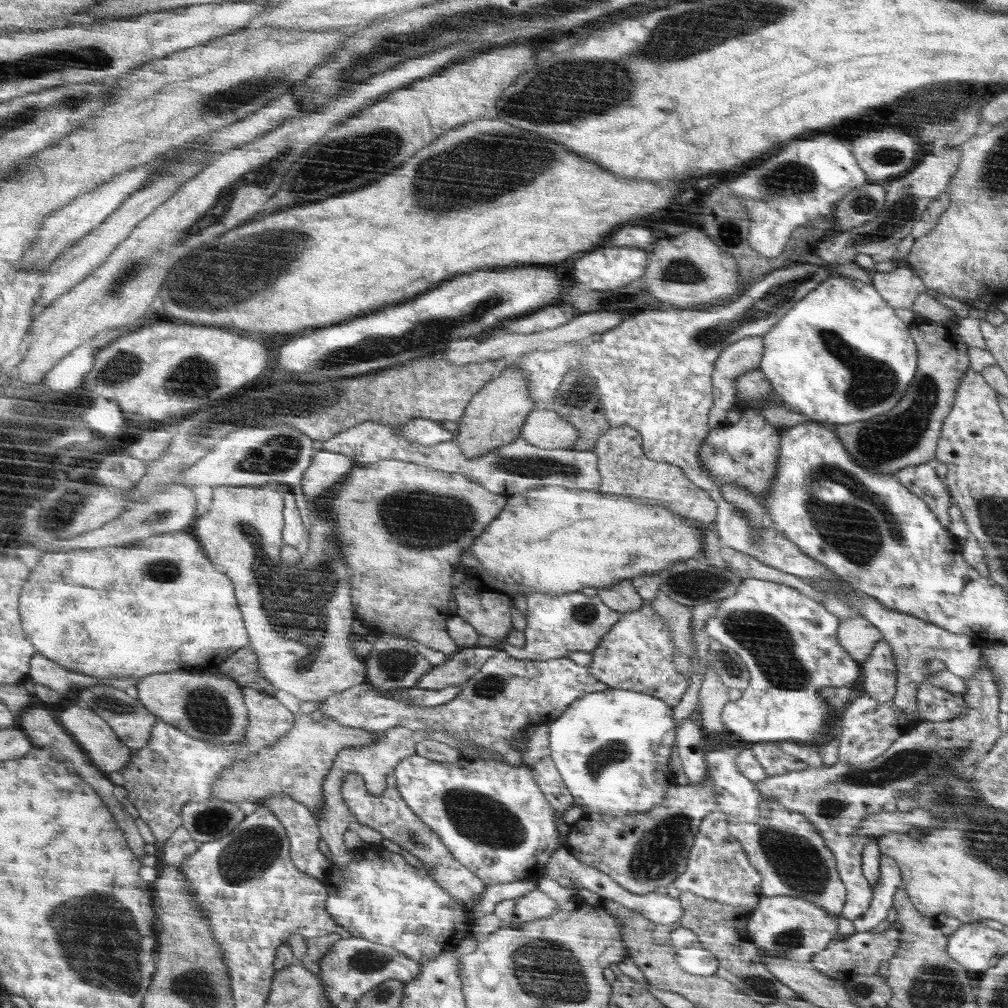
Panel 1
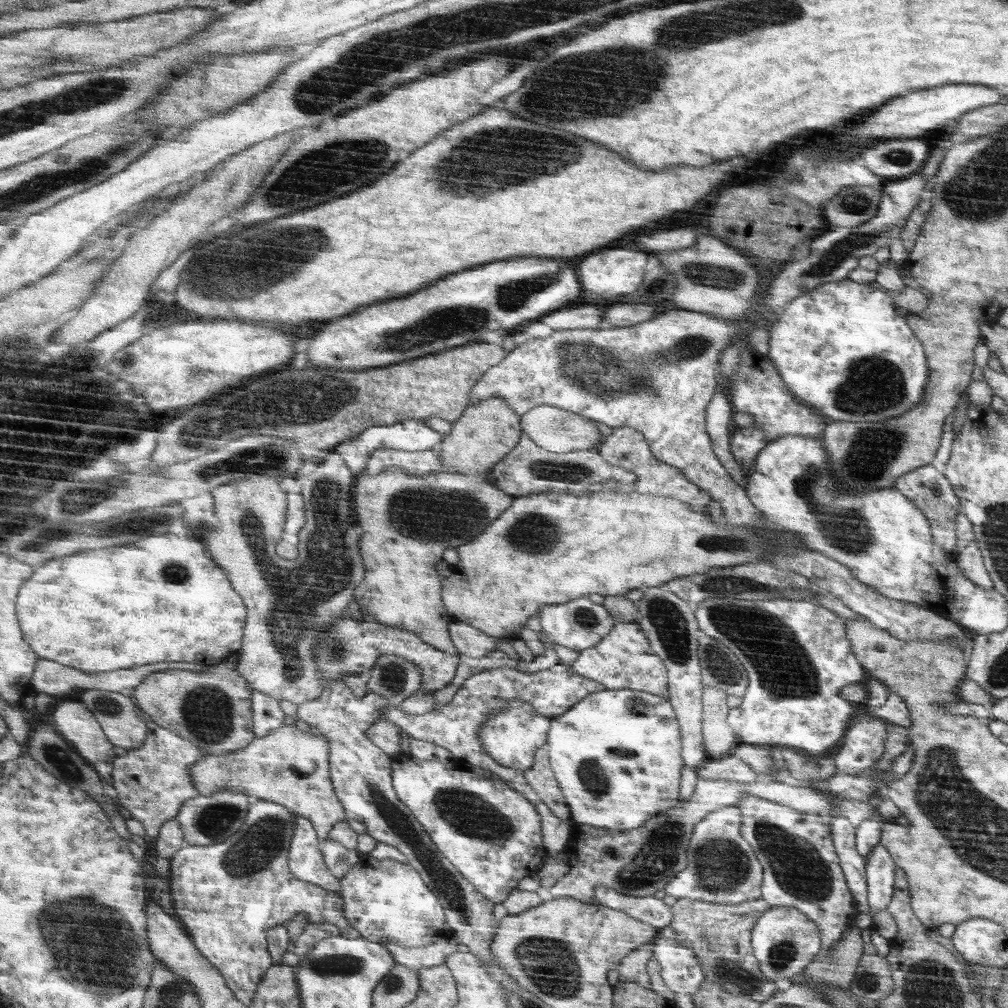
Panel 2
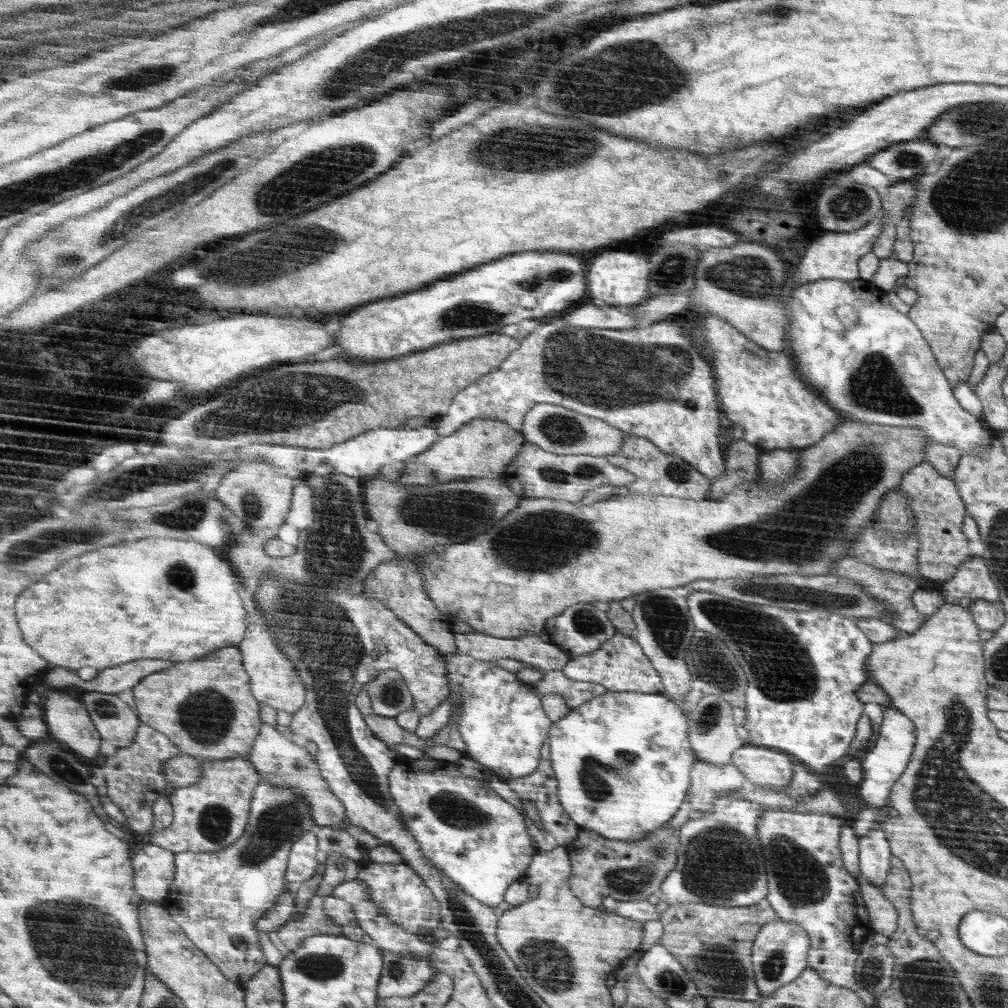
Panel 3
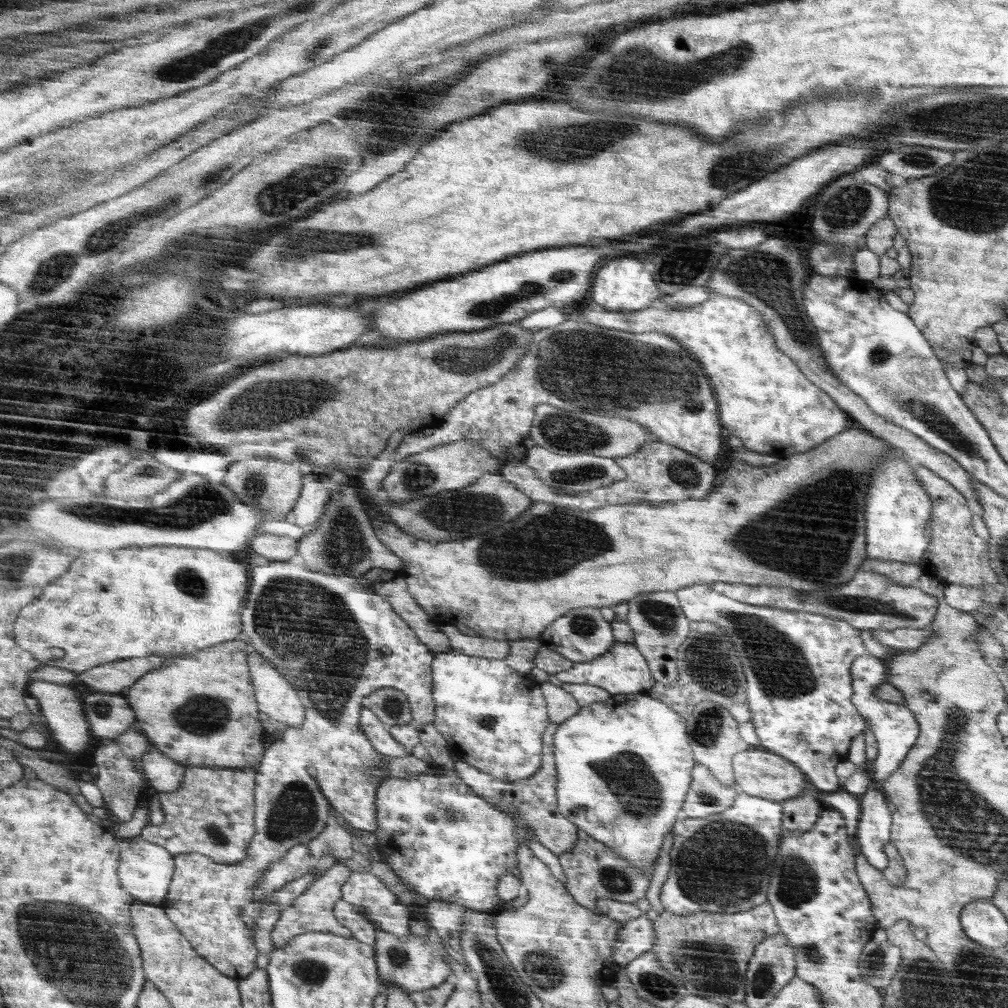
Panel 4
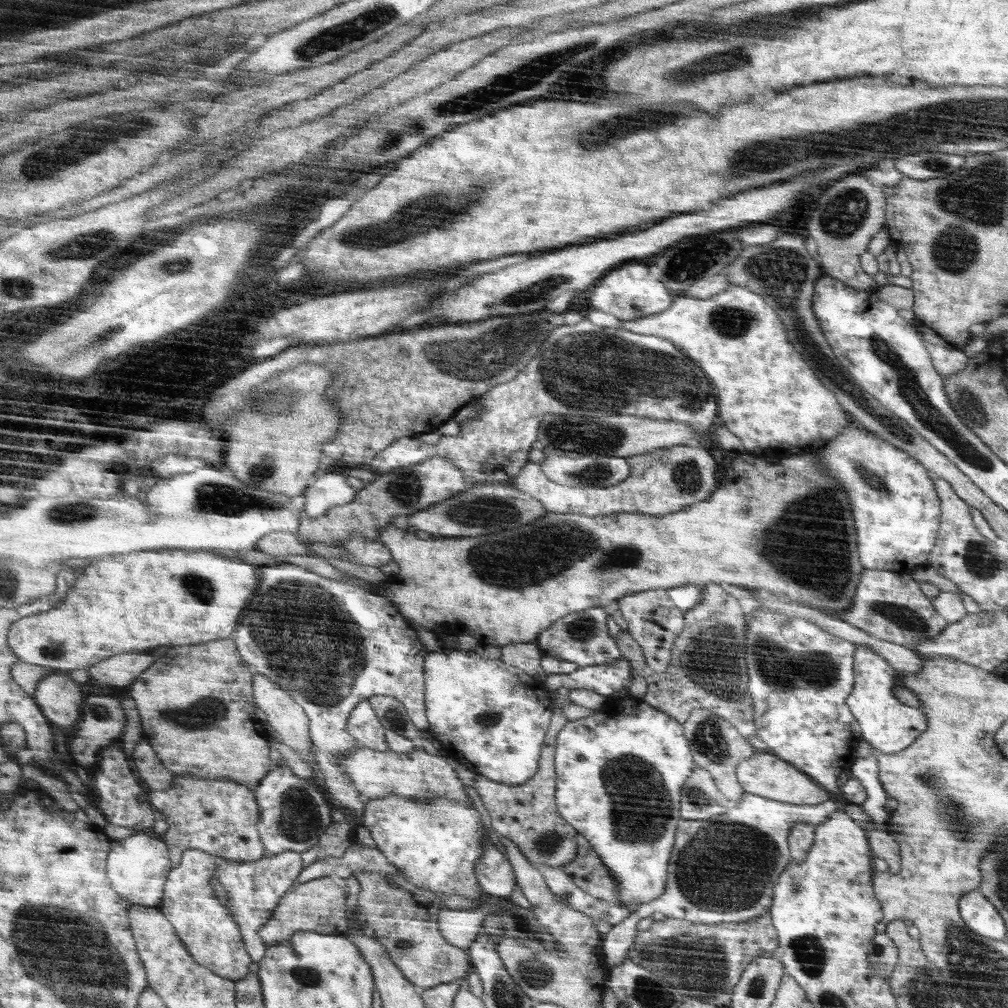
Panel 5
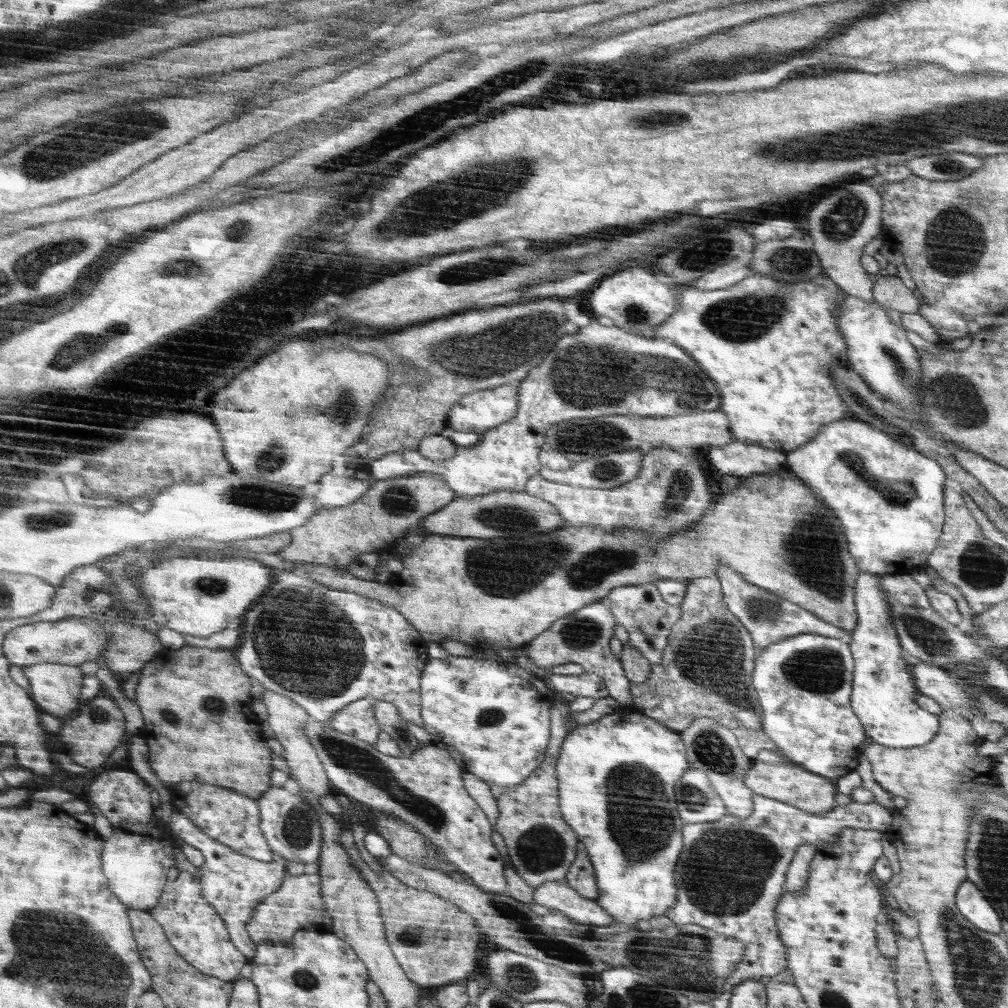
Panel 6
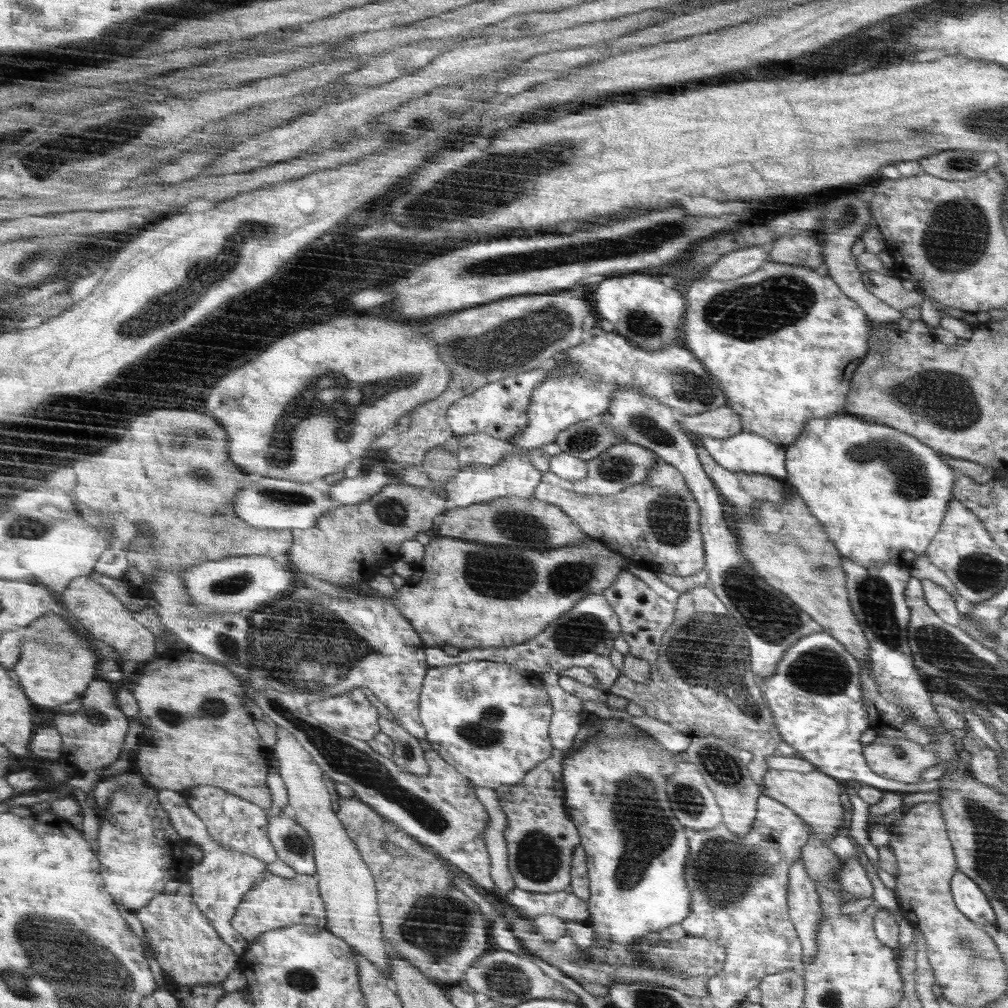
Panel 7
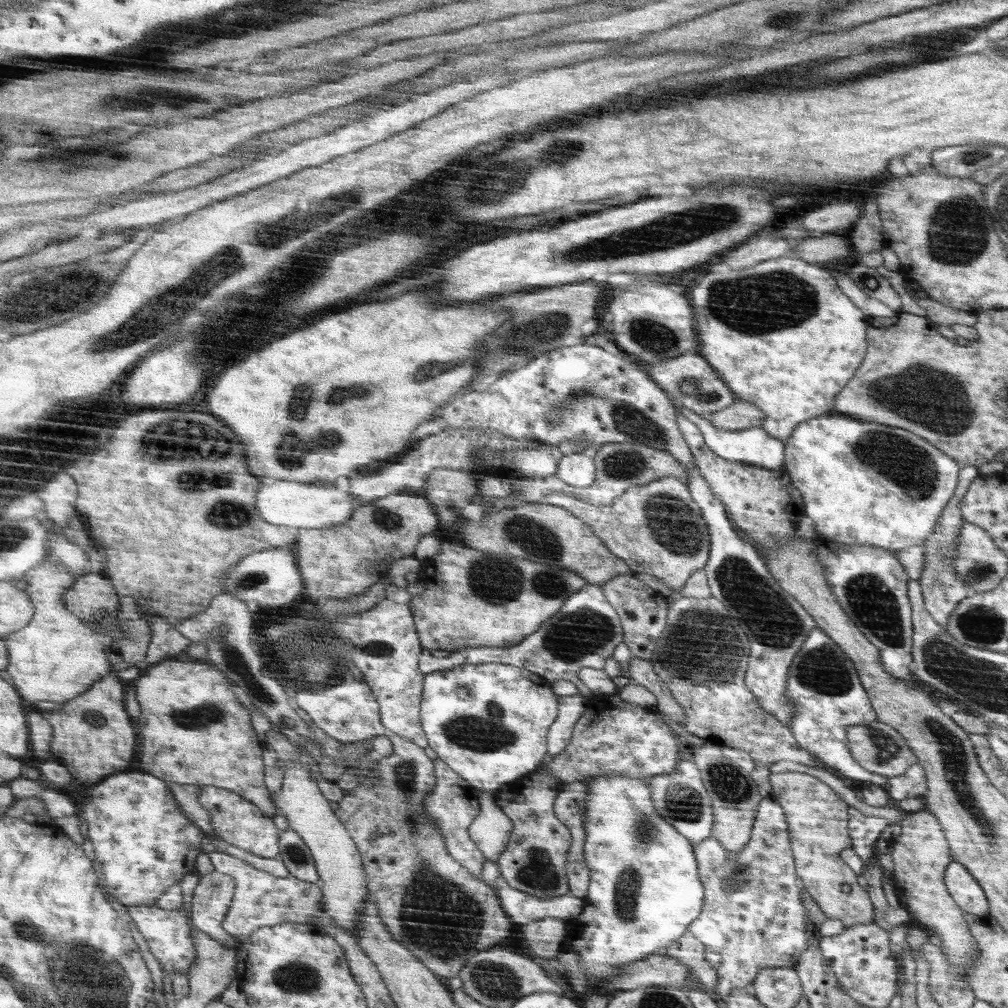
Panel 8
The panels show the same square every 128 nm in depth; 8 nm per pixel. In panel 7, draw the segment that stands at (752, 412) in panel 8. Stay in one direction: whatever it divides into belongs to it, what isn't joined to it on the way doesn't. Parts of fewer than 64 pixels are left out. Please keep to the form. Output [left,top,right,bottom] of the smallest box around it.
[681,404,743,439]

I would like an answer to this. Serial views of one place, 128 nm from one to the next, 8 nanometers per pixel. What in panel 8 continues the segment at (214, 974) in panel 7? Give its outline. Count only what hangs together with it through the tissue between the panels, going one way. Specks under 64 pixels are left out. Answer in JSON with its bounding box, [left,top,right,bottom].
[130,905,198,977]

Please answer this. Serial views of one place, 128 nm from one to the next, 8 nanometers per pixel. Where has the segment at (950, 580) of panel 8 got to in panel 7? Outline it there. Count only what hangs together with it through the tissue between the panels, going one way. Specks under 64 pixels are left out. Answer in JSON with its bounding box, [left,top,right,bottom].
[921,579,962,627]

